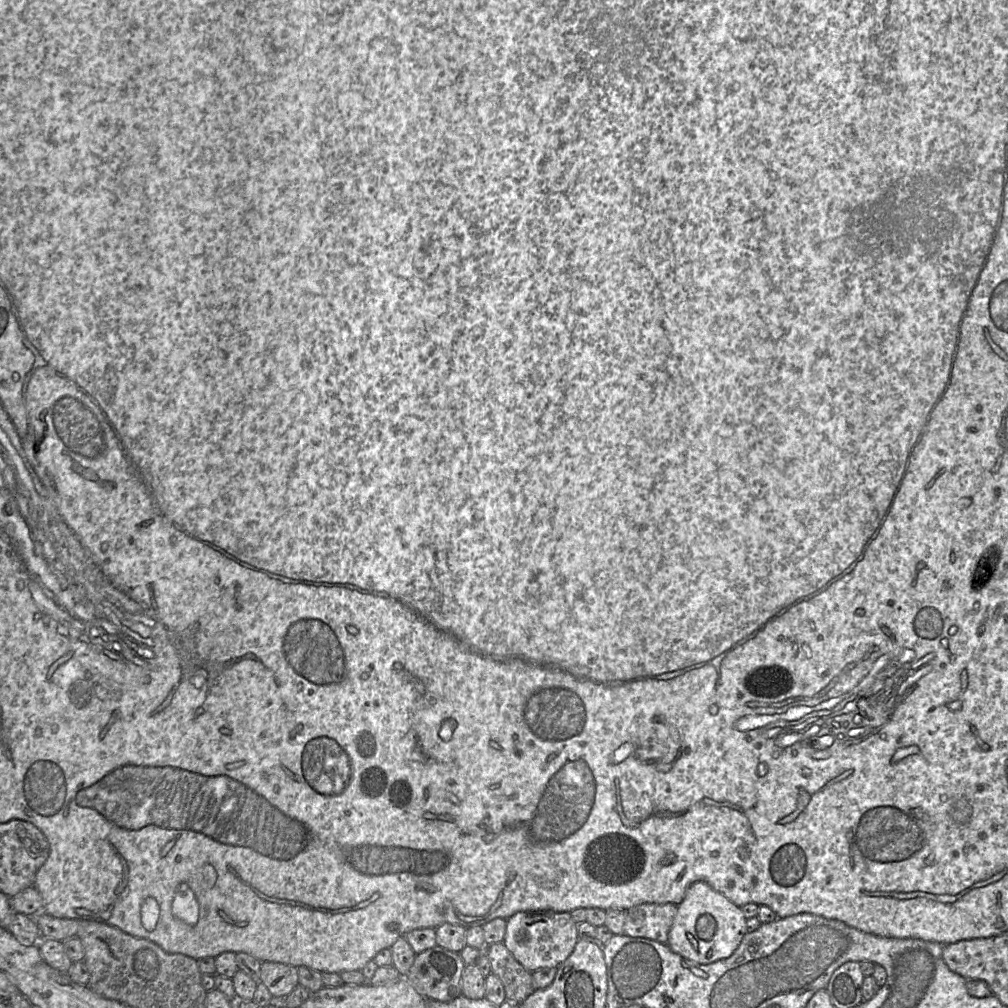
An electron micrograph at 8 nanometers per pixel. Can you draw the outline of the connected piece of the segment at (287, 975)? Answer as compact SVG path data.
M261 962L260 981L274 997L286 997L299 984L294 966L277 962Z

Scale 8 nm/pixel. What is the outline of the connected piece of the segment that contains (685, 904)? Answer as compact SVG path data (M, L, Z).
M706 882L693 883L686 891L669 931L668 946L680 956L699 964L730 957L747 933L746 917L740 907Z

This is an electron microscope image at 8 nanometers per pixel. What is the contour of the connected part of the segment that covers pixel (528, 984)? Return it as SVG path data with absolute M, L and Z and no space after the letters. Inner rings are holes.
M503 942L487 945L484 949L492 966L492 973L503 983L506 1000L521 1004L536 989L532 972L525 969Z

